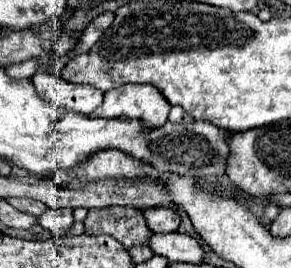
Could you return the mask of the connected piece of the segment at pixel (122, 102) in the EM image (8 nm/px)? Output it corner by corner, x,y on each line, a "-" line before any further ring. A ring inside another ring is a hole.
125,84
117,90
107,90
103,104
91,114
93,118
139,118
145,126
157,128
167,122
169,102
161,98
155,86

